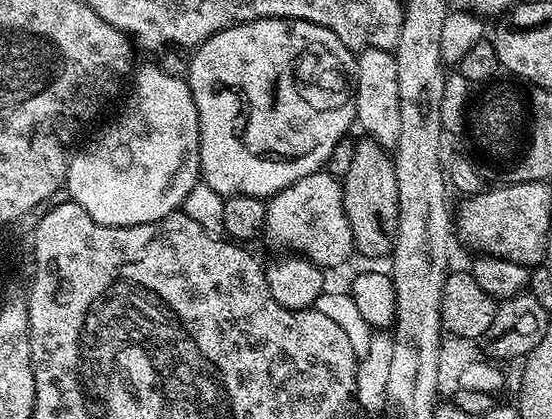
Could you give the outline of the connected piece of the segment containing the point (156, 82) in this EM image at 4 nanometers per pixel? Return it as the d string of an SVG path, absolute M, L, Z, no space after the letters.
M143 64L130 77L131 93L123 104L123 113L79 153L67 162L65 192L80 204L98 224L105 226L137 226L157 222L182 209L186 196L200 183L199 115L193 102L191 87L182 75L174 76L155 64Z

